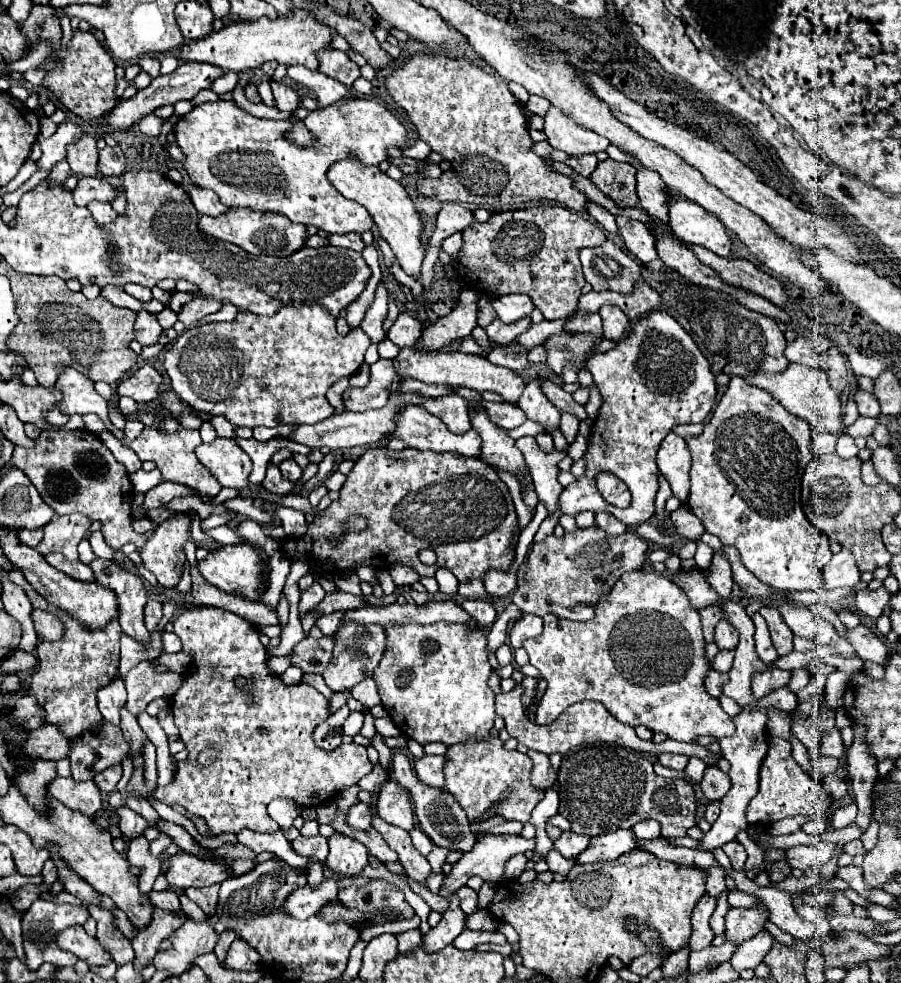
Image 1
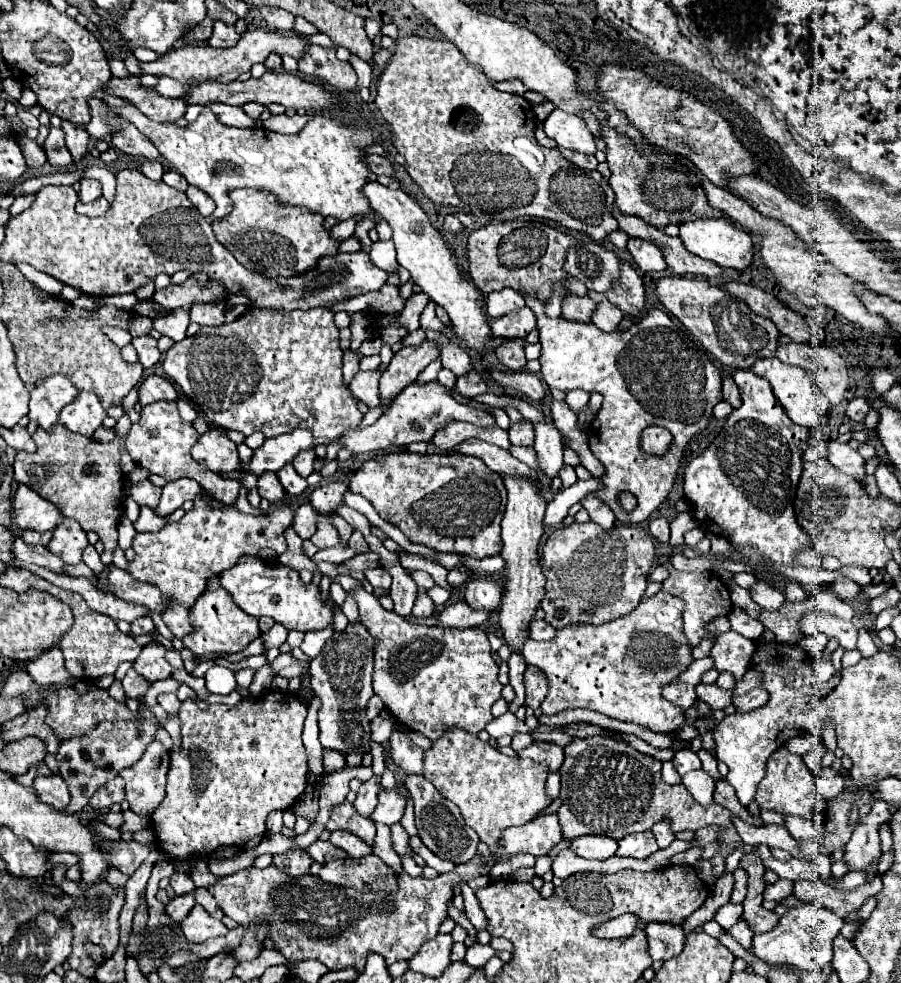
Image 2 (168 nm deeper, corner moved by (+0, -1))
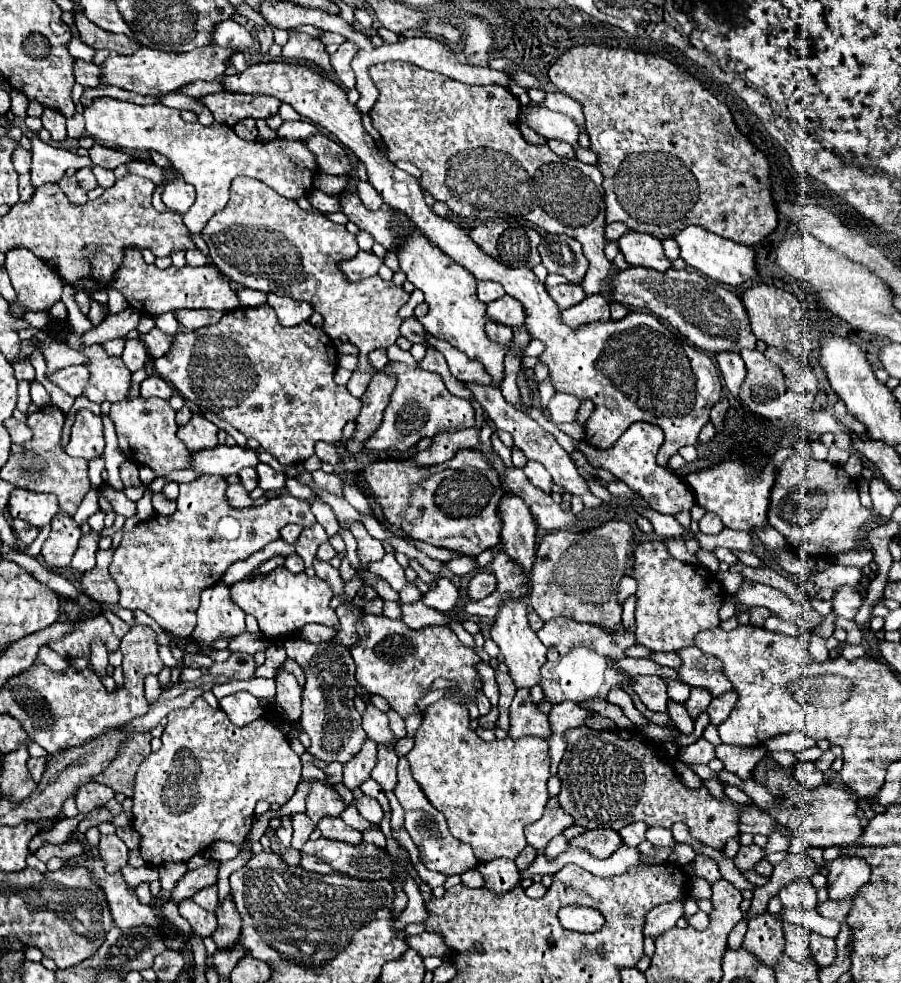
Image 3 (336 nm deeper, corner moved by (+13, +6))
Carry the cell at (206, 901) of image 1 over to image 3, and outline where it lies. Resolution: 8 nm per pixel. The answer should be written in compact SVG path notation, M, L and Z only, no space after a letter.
M214 885L214 887L206 887L206 889L198 891L192 899L194 899L202 909L206 909L206 911L216 911L216 907L218 907L218 887L216 887L216 885Z

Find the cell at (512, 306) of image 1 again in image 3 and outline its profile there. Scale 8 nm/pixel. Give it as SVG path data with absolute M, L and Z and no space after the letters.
M478 281L478 299L482 303L488 305L488 303L492 303L492 301L504 297L504 295L506 293L504 293L500 283L496 283L496 281Z

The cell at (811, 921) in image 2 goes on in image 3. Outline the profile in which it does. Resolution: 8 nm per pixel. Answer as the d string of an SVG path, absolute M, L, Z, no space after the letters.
M800 877L788 885L784 885L778 893L780 901L784 907L806 907L814 909L816 907L816 889L808 877Z

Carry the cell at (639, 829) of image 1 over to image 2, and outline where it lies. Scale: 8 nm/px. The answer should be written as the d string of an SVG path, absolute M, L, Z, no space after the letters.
M659 822L659 824L655 824L655 826L651 828L651 832L655 834L655 840L657 840L659 848L667 848L667 846L673 842L673 838L675 838L667 822Z

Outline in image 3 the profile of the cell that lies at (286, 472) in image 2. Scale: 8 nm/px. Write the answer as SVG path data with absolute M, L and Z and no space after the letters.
M264 463L256 465L256 473L258 473L258 487L264 491L278 491L286 483L286 475L276 473L270 465Z

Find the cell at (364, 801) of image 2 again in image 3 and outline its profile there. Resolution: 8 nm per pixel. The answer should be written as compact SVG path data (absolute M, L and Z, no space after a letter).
M366 739L362 743L362 749L344 765L344 785L348 789L360 787L360 783L370 777L374 765L376 765L376 743Z

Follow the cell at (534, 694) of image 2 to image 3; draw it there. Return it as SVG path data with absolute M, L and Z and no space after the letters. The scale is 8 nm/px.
M530 689L516 691L516 697L510 705L510 731L508 731L508 735L512 739L520 739L520 737L548 739L548 735L550 735L548 717L530 699Z

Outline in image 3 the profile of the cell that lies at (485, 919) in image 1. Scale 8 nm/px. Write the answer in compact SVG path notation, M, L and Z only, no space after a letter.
M424 931L424 933L420 933L420 935L408 935L408 937L406 937L406 943L408 943L410 949L416 949L418 955L424 955L424 957L434 955L434 957L440 957L442 961L452 959L452 953L450 953L450 949L446 947L444 939L442 939L440 935L436 935L436 933Z

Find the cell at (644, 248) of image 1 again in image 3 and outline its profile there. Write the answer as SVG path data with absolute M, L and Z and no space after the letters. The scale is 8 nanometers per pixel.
M630 231L620 237L618 245L630 265L650 267L650 269L656 269L662 273L672 267L672 261L664 255L662 243L648 233L632 233Z

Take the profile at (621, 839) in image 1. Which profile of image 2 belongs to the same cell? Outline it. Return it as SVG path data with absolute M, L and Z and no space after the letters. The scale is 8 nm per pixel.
M651 830L639 832L639 834L629 834L619 840L619 848L615 856L629 856L629 858L647 858L653 852L657 852L659 846L651 834Z

